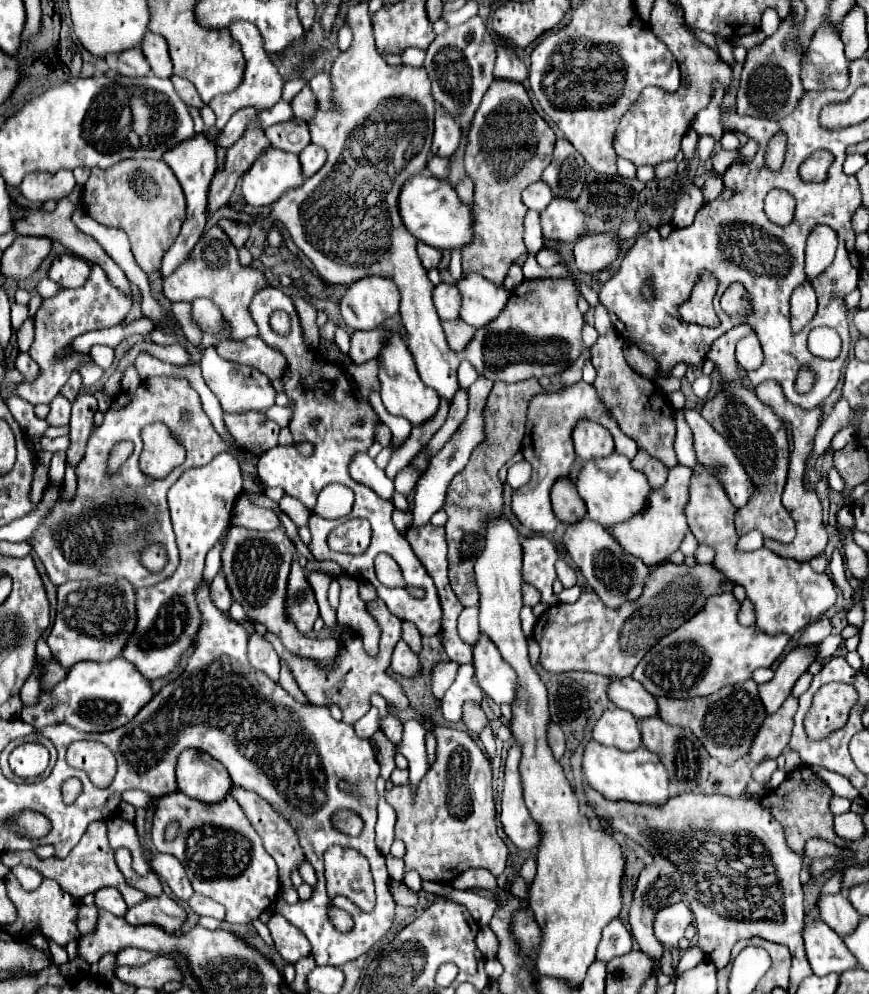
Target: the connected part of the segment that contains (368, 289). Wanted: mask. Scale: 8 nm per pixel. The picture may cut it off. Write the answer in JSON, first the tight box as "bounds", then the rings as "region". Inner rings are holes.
{"bounds":[340,277,400,329],"region":[[[364,277],[354,281],[342,301],[340,311],[348,327],[352,329],[376,329],[388,317],[398,313],[400,293],[392,279],[386,277]]]}

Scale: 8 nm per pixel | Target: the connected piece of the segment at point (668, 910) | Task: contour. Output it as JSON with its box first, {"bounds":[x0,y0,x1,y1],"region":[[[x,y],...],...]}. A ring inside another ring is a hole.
{"bounds":[654,901,692,947],"region":[[[682,901],[670,907],[664,907],[656,913],[656,921],[654,921],[654,933],[656,939],[662,945],[670,945],[670,947],[678,947],[680,939],[684,937],[686,927],[692,923],[692,911],[690,907]]]}

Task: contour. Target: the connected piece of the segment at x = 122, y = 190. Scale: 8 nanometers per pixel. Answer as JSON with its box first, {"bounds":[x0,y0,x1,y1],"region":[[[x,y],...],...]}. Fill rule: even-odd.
{"bounds":[82,159,184,275],"region":[[[122,159],[110,169],[92,169],[82,197],[86,213],[106,227],[124,229],[130,237],[138,267],[150,275],[162,263],[164,253],[176,241],[184,215],[184,191],[162,159]]]}

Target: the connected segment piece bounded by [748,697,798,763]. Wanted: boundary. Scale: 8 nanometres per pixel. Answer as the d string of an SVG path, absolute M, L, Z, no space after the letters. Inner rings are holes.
M788 697L774 715L768 715L764 719L748 751L748 759L752 763L760 763L770 757L776 759L782 753L782 749L790 743L796 707L798 701L794 697Z

